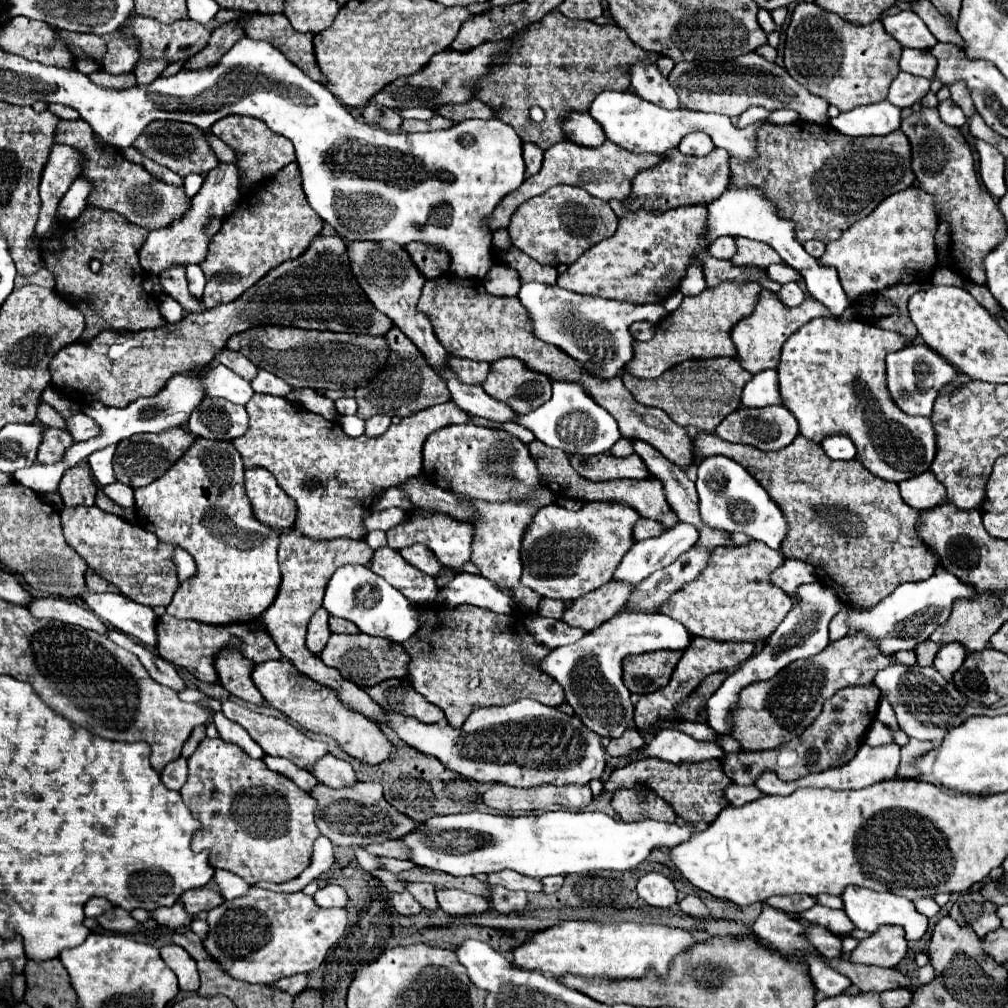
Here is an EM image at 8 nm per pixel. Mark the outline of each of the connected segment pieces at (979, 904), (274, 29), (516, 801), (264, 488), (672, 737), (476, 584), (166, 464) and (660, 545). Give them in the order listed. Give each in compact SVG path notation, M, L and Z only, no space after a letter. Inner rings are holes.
M971 891L967 895L961 895L953 903L949 917L953 921L959 921L959 925L969 925L977 933L977 937L983 939L989 931L1001 927L1001 921L995 915L995 911L997 907L993 903L983 901L977 891Z
M219 11L215 15L215 21L217 25L221 23L229 23L229 21L239 21L243 23L243 29L245 29L245 35L249 39L261 39L261 41L267 41L267 43L273 43L291 63L295 63L307 77L323 83L323 75L317 67L317 61L315 61L315 53L313 53L313 33L299 33L291 27L289 19L285 15L255 15L255 13L239 13L239 11Z
M503 783L491 785L483 793L483 803L497 811L549 811L549 809L567 809L567 811L583 811L593 801L591 789L567 785L567 787L553 787L541 785L533 789L517 789L507 787Z
M263 467L245 469L245 489L259 521L277 529L293 525L295 503L277 485L273 473Z
M663 729L657 731L647 745L633 749L623 761L657 757L669 763L695 763L695 761L719 759L723 755L725 751L715 741L697 741L679 729Z
M459 573L451 581L451 585L445 585L439 591L437 599L447 607L455 607L461 603L483 603L483 607L489 611L499 611L507 615L517 611L515 601L501 589L497 589L495 583L491 583L483 575Z
M181 427L163 431L163 433L139 433L135 437L123 439L117 445L117 453L115 453L115 461L113 461L115 477L117 477L117 481L121 481L133 489L149 485L155 479L163 477L183 457L183 453L191 447L191 443L195 443L195 435Z
M677 523L659 537L637 541L621 559L613 579L627 583L641 583L653 571L671 565L681 553L689 551L697 543L697 539L699 529L693 529L693 525Z

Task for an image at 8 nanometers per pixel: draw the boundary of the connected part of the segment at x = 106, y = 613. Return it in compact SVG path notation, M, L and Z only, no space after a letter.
M83 591L81 599L95 615L99 615L103 623L123 631L129 637L139 639L145 645L157 643L155 635L157 617L151 607L139 605L121 593L109 593L109 591L107 593Z

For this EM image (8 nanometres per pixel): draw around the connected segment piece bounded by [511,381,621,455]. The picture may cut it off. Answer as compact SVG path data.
M553 381L553 395L547 403L543 403L539 409L527 415L515 415L511 421L533 431L533 435L539 441L543 441L549 447L561 449L567 455L607 453L621 439L615 419L603 407L599 407L587 393L583 393L579 383L567 381Z

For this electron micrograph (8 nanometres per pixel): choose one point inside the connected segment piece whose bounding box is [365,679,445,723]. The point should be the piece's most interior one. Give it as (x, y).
(397, 695)

